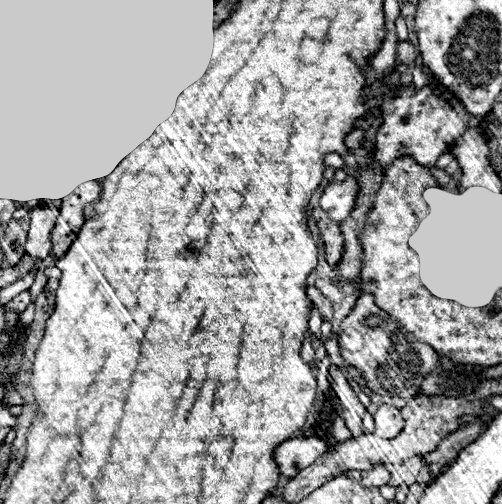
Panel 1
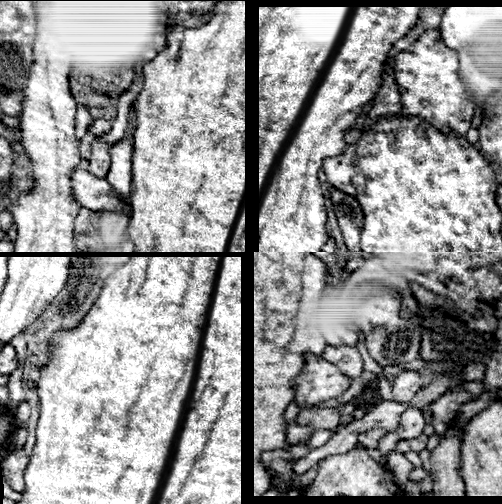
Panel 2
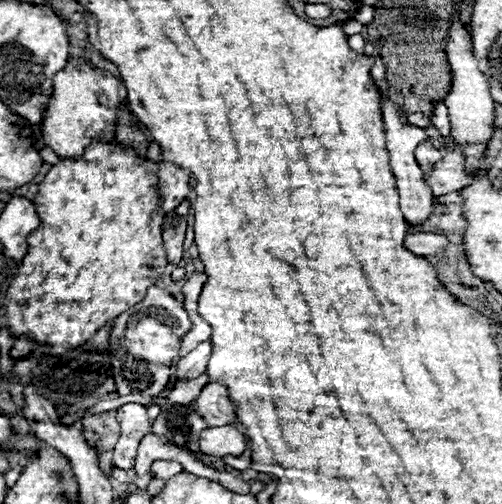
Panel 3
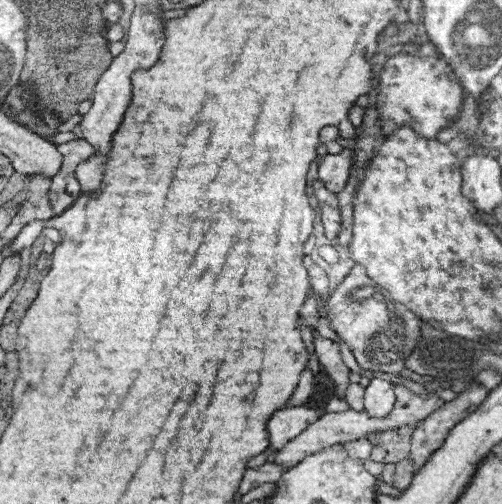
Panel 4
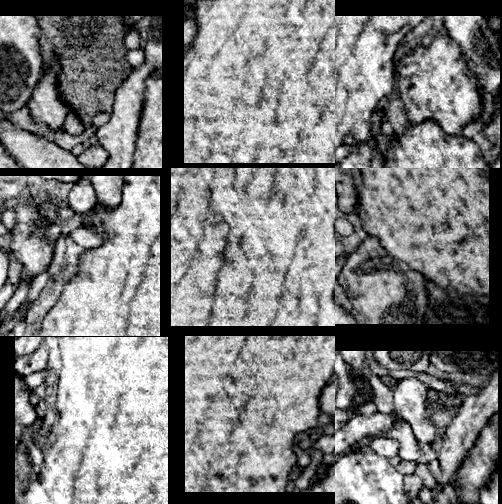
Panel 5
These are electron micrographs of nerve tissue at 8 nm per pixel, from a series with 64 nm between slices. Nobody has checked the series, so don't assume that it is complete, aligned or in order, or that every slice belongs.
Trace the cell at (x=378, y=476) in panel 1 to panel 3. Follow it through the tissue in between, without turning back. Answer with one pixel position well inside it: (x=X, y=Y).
(x=163, y=470)

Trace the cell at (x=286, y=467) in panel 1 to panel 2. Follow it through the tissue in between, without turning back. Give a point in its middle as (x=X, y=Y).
(x=318, y=419)

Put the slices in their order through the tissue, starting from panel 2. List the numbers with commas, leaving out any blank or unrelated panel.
2, 3, 5, 4, 1

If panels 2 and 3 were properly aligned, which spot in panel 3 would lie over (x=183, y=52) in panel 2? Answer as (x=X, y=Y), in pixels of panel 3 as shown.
(x=333, y=49)

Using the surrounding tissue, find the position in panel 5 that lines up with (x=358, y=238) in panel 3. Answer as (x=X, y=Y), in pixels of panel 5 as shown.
(x=180, y=207)

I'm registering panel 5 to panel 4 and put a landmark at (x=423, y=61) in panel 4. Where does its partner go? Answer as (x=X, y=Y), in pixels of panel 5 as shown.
(x=442, y=60)

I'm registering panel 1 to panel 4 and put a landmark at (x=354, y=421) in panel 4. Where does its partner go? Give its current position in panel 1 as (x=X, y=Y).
(x=366, y=447)

